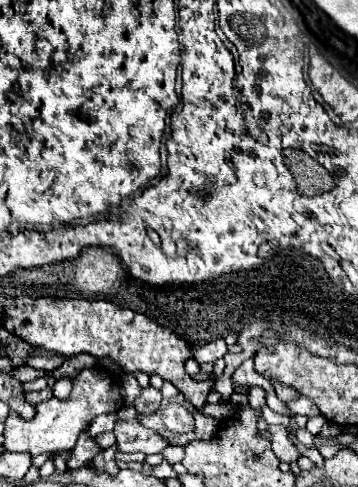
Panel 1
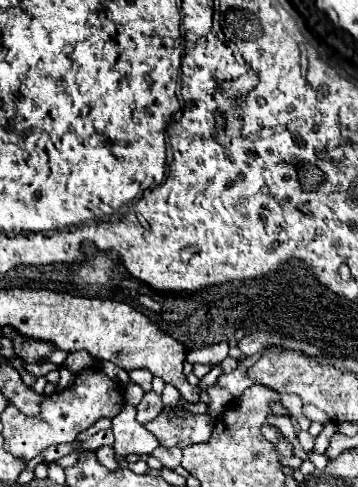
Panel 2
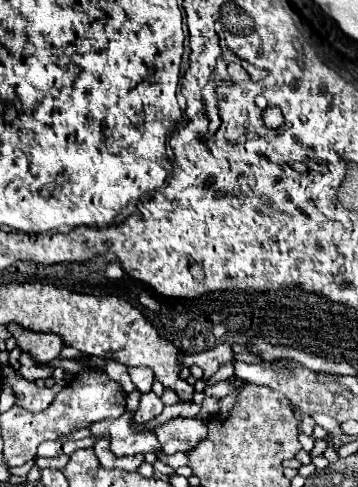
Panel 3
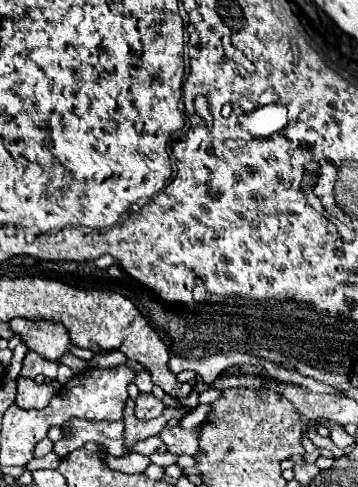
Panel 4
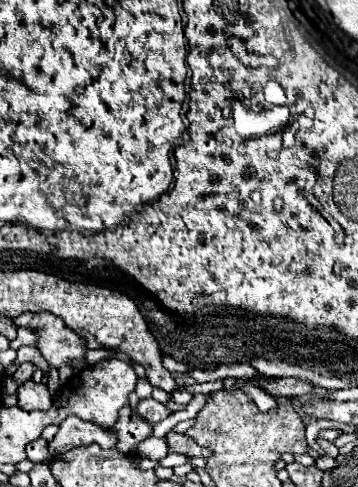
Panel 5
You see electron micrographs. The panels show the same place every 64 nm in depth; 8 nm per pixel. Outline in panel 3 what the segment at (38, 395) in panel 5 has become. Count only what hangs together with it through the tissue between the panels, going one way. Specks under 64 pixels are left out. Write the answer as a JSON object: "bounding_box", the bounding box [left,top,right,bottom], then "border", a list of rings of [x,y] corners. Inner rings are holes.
{"bounding_box":[2,366,56,412],"border":[[[10,366],[2,368],[2,382],[14,390],[16,404],[28,412],[42,412],[54,400],[56,392],[52,388],[38,388],[34,382],[24,380]]]}

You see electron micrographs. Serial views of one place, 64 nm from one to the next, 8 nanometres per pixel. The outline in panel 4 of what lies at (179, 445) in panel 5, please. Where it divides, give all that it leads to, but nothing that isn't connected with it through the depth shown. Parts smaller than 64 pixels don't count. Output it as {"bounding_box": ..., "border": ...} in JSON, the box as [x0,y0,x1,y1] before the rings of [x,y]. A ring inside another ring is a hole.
{"bounding_box":[158,424,200,456],"border":[[[178,424],[174,428],[164,428],[158,436],[164,440],[170,454],[176,454],[176,456],[178,454],[190,454],[190,456],[200,454],[196,428],[186,430],[186,428],[180,428],[180,424]]]}

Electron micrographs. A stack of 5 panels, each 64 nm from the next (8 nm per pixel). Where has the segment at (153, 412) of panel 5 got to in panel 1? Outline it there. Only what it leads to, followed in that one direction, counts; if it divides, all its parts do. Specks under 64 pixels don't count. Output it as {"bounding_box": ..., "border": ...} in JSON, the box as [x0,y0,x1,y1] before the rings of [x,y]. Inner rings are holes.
{"bounding_box":[134,386,162,414],"border":[[[146,386],[146,388],[142,388],[140,396],[134,400],[134,408],[136,408],[138,414],[152,414],[160,408],[160,402],[162,402],[160,390]]]}

